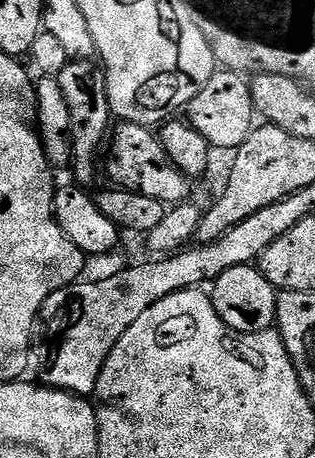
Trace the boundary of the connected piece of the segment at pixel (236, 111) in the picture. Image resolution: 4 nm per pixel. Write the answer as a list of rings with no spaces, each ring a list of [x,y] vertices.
[[[218,71],[206,83],[198,95],[186,106],[187,120],[201,133],[211,145],[213,150],[229,149],[235,151],[242,143],[246,143],[252,134],[254,122],[258,114],[252,105],[252,87],[249,78],[242,73],[231,71]]]

